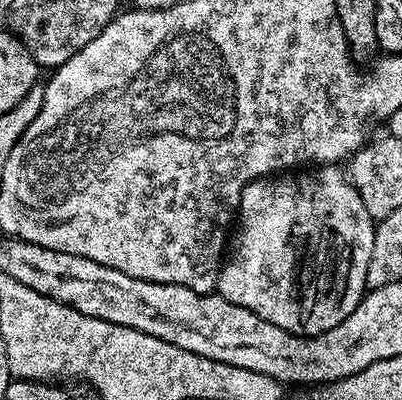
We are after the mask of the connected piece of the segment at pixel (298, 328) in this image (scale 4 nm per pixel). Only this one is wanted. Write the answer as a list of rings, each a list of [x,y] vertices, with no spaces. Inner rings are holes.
[[[319,164],[314,168],[303,168],[298,172],[280,172],[274,176],[254,178],[247,183],[247,187],[241,192],[237,207],[237,226],[239,231],[235,234],[235,247],[230,247],[229,257],[219,267],[219,284],[217,293],[225,300],[233,304],[241,304],[241,308],[249,308],[249,312],[257,312],[261,320],[269,320],[269,324],[277,324],[277,328],[290,330],[292,334],[313,335],[320,330],[337,328],[353,308],[363,299],[368,289],[367,269],[369,260],[373,256],[373,236],[375,235],[376,219],[369,216],[365,204],[361,204],[361,196],[355,191],[355,185],[351,183],[346,173],[339,171],[340,167],[335,164]]]

